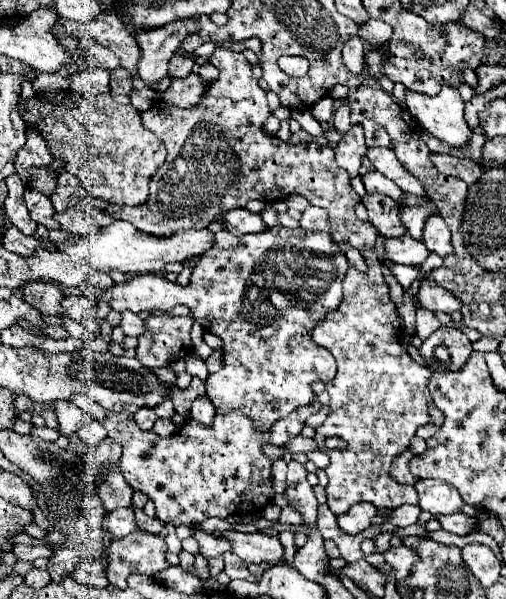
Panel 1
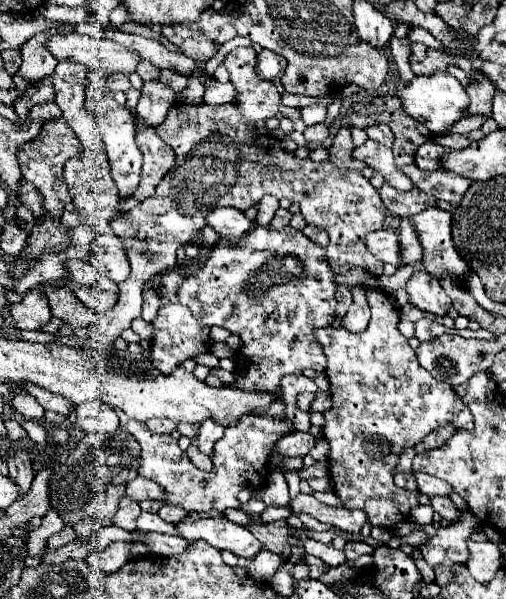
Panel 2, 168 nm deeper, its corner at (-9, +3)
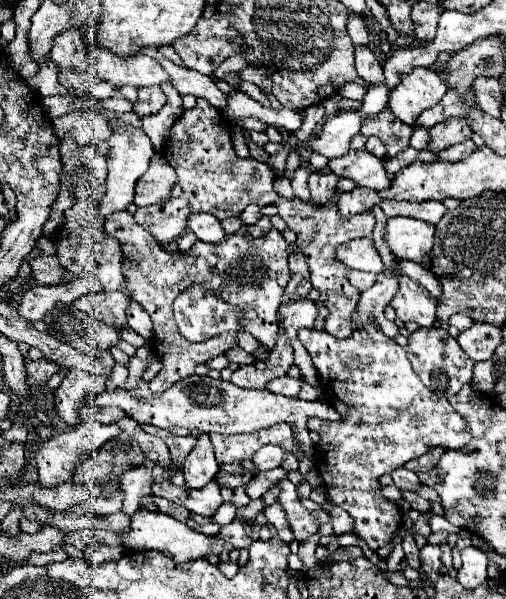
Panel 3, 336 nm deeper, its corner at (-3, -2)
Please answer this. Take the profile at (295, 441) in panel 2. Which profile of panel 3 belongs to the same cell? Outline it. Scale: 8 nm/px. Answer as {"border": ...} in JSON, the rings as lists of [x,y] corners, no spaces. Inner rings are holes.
{"border":[[[264,446],[264,448],[260,448],[260,450],[254,454],[252,462],[256,464],[256,468],[258,468],[260,472],[266,472],[266,470],[272,470],[272,468],[280,466],[282,460],[284,460],[284,456],[286,456],[286,450],[284,450],[284,448]]]}

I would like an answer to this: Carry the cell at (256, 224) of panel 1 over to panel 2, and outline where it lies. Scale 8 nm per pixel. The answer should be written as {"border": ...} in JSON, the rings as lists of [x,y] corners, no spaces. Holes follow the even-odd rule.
{"border":[[[216,207],[206,215],[206,225],[210,225],[220,237],[238,239],[250,229],[250,221],[242,211],[234,211],[232,207]]]}

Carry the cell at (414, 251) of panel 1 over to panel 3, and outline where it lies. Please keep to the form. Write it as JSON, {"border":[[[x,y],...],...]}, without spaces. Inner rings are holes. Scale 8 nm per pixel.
{"border":[[[358,238],[346,244],[340,244],[340,248],[336,250],[336,256],[338,260],[342,260],[346,266],[354,270],[364,270],[372,274],[378,274],[384,270],[380,254],[374,248],[374,242],[370,238]]]}

